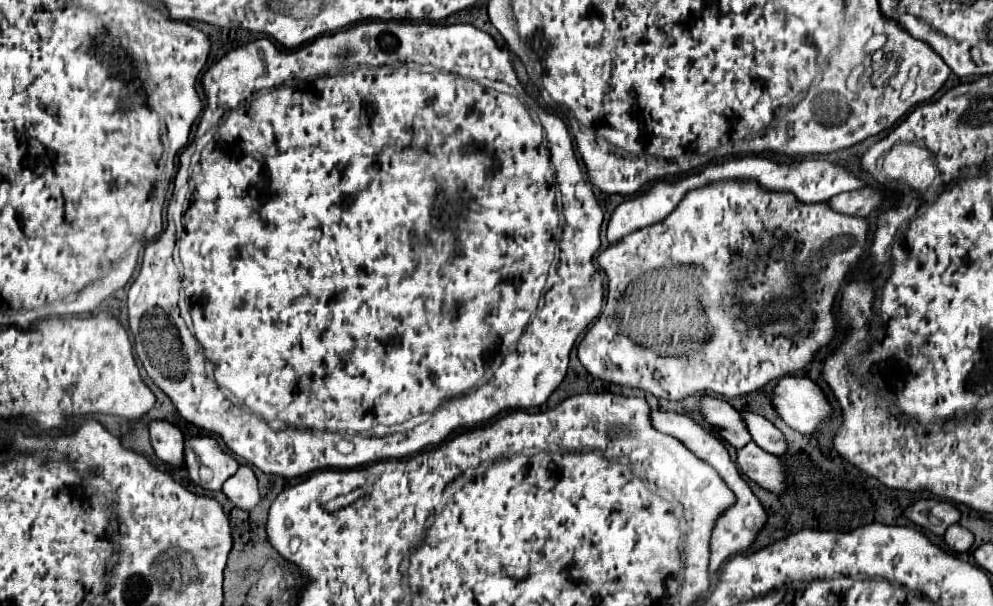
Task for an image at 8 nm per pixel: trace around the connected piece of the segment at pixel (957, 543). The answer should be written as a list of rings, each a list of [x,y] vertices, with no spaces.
[[[952,525],[952,527],[944,533],[944,541],[946,541],[946,545],[948,545],[952,551],[956,551],[956,553],[966,553],[966,551],[972,547],[972,543],[974,543],[974,535],[972,535],[968,529],[960,527],[960,525]]]

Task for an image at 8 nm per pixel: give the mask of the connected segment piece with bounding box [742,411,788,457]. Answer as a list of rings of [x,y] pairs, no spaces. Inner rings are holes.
[[[742,413],[746,425],[748,425],[748,431],[752,435],[752,441],[758,443],[764,451],[776,455],[776,457],[784,457],[788,453],[788,441],[784,437],[784,433],[774,427],[768,419],[756,415],[756,413]]]

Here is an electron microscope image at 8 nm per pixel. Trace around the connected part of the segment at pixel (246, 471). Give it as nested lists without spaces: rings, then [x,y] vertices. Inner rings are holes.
[[[242,465],[236,475],[232,475],[224,487],[224,495],[242,511],[250,511],[260,503],[260,491],[258,491],[258,481],[256,475],[250,467]]]

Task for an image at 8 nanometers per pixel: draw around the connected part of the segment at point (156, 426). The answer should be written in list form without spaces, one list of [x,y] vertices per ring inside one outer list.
[[[168,421],[150,423],[150,439],[156,457],[172,467],[184,467],[184,435]]]

